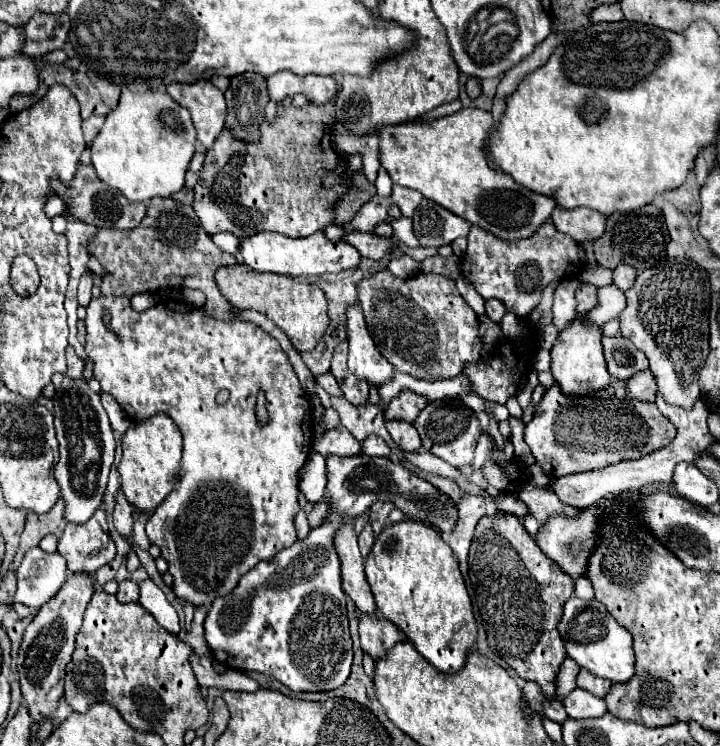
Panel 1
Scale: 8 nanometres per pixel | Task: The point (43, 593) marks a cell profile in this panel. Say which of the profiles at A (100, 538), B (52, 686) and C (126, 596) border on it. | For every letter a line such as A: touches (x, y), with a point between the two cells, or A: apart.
A: touches (65, 560)
B: touches (54, 595)
C: apart

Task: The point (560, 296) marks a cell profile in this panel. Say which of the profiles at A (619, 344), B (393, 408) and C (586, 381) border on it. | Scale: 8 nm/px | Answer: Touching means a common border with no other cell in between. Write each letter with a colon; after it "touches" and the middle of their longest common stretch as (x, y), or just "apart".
A: apart
B: apart
C: touches (570, 323)

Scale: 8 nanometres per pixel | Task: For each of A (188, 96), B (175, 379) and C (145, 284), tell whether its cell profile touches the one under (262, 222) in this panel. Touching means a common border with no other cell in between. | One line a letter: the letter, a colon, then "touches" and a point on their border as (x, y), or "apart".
A: touches (214, 139)
B: apart
C: touches (199, 222)

